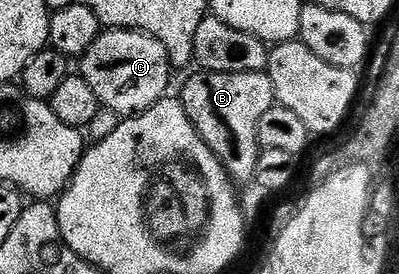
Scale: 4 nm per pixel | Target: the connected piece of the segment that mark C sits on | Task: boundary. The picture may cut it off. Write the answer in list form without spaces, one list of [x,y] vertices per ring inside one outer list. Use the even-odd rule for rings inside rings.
[[[107,29],[100,32],[93,47],[89,47],[87,54],[81,58],[81,65],[83,65],[81,75],[85,83],[93,87],[93,95],[97,95],[100,106],[111,109],[123,119],[143,113],[168,96],[167,84],[171,81],[171,73],[173,74],[173,66],[167,57],[165,47],[161,47],[161,43],[148,33],[136,33],[134,29]]]

